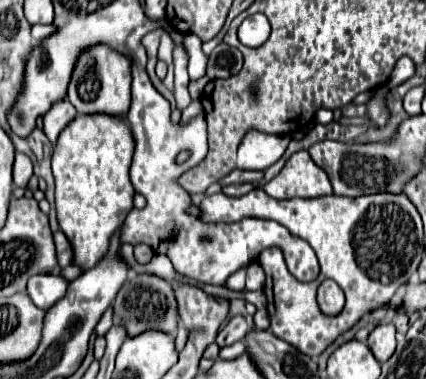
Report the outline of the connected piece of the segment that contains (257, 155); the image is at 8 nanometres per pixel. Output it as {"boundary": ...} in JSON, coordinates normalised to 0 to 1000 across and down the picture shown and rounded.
{"boundary":[[[585,343],[556,398],[556,443],[610,451],[627,446],[664,412],[678,369],[683,359],[631,359],[617,348],[608,354],[603,343]]]}

